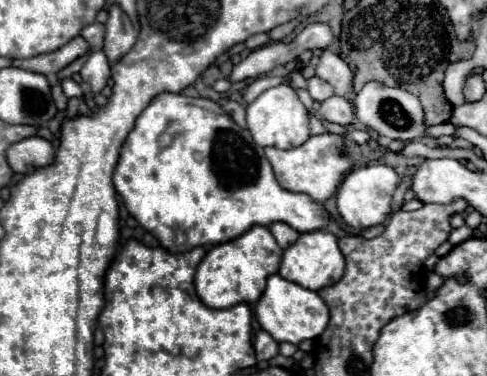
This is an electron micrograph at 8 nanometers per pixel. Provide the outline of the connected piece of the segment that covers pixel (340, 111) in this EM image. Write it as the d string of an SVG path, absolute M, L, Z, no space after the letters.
M329 97L327 101L321 103L319 113L333 123L339 125L349 125L353 123L353 107L345 97Z

